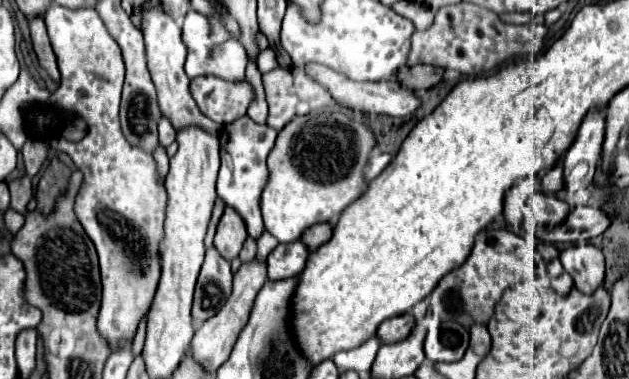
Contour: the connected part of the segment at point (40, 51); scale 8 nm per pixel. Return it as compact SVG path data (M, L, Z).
M35 17L29 21L29 29L31 29L31 41L33 41L33 49L35 55L39 59L39 65L49 73L49 77L59 83L59 69L57 69L57 61L55 61L55 53L51 49L49 37L47 37L47 29L43 19Z

